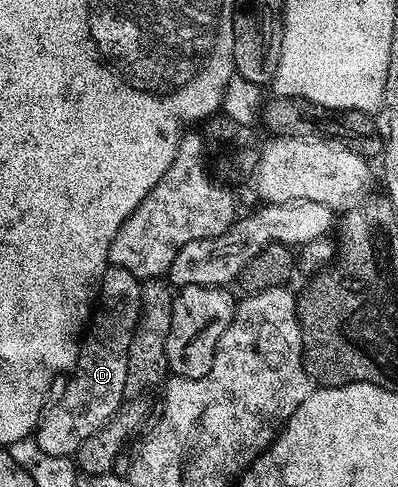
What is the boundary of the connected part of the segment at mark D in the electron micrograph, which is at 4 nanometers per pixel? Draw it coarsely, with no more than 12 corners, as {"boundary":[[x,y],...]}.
{"boundary":[[108,265],[67,387],[33,431],[70,458],[119,411],[141,280]]}

